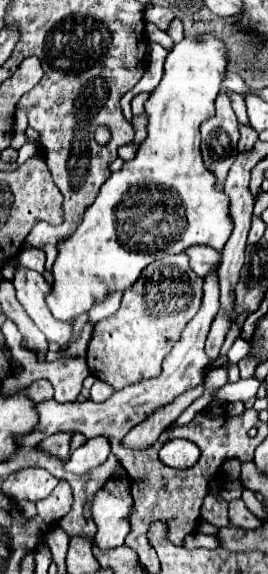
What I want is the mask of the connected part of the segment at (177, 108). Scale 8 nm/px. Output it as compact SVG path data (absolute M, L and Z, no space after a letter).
M184 38L182 42L174 44L164 62L164 76L144 106L148 116L146 140L136 150L136 156L124 162L124 166L110 174L110 178L102 184L94 204L86 208L84 220L76 232L58 242L58 256L52 266L54 282L46 294L46 304L56 320L74 320L86 314L94 304L106 300L108 294L124 292L138 280L140 272L150 262L166 254L180 254L192 244L208 244L216 250L224 248L232 232L230 202L222 190L222 184L218 184L214 174L202 164L200 154L200 126L210 118L210 114L214 116L214 100L220 92L220 74L224 68L224 48L216 38Z

